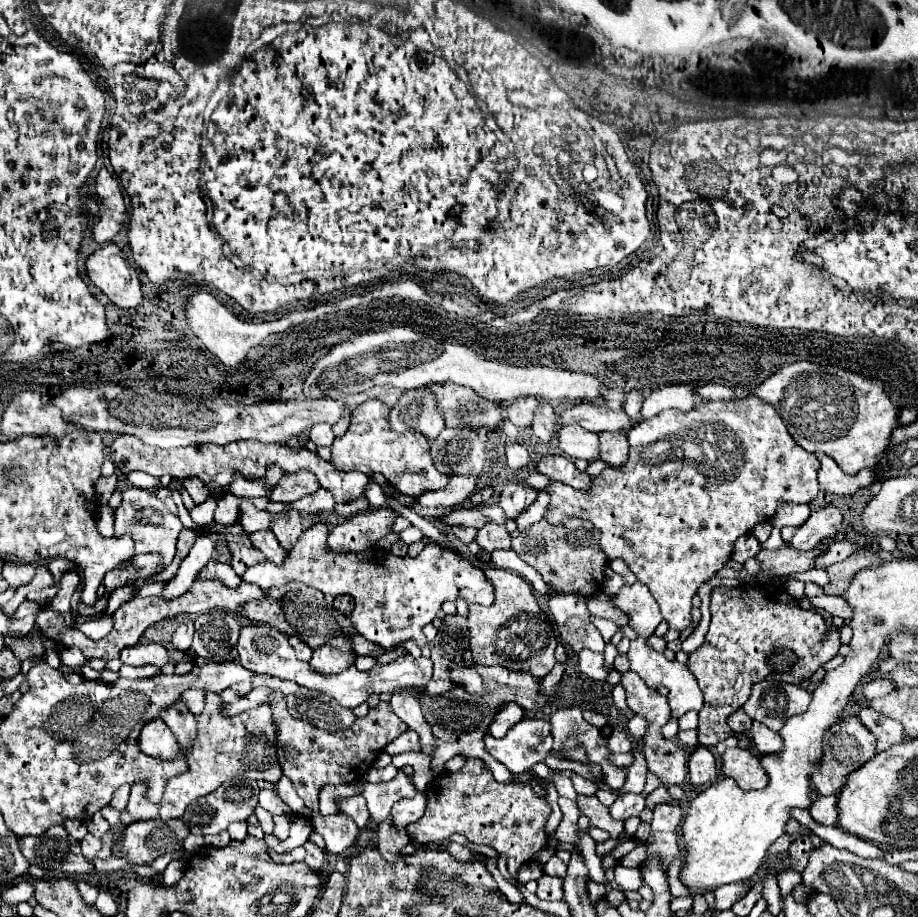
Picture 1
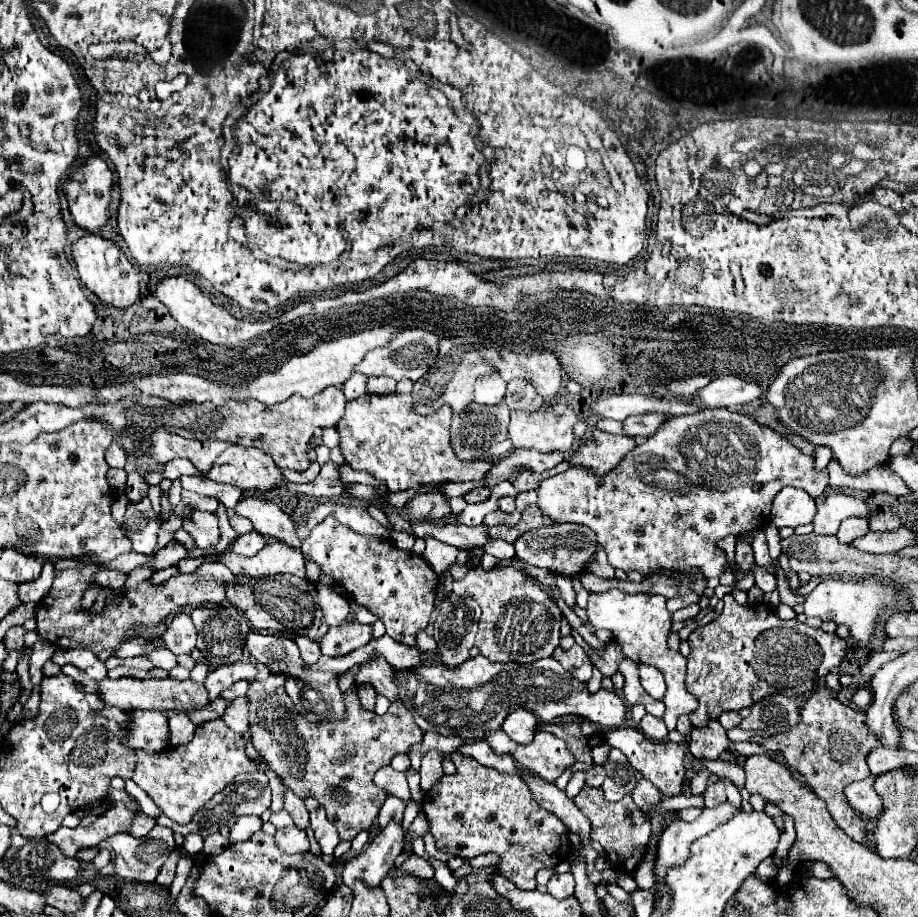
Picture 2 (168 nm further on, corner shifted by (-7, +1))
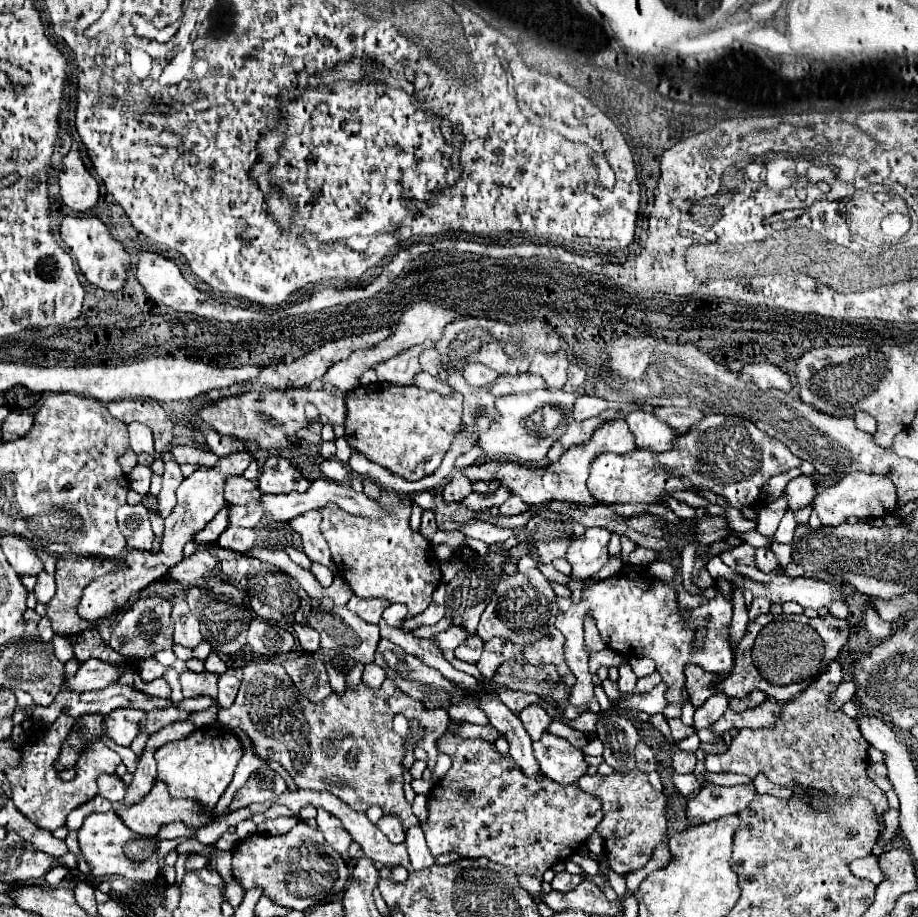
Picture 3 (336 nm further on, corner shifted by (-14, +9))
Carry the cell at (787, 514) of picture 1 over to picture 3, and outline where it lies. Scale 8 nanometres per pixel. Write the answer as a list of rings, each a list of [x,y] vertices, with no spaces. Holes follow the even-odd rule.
[[[798,475],[786,485],[786,497],[790,503],[790,509],[798,511],[806,505],[812,505],[814,493],[816,493],[816,481],[812,475]]]

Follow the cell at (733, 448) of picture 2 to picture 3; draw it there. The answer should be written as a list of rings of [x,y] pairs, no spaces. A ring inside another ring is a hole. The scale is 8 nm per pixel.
[[[706,415],[690,433],[678,435],[674,449],[652,453],[634,449],[626,455],[602,453],[590,465],[586,487],[600,503],[660,503],[668,491],[710,489],[726,497],[730,507],[742,509],[760,501],[762,485],[778,473],[800,467],[800,459],[786,445],[770,439],[754,423],[734,415]]]

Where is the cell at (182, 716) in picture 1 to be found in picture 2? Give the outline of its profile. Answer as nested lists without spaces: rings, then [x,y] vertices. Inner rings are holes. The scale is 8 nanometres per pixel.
[[[121,677],[117,681],[103,679],[97,683],[101,699],[107,705],[119,707],[119,709],[147,709],[147,711],[197,711],[209,705],[207,691],[201,683],[195,683],[191,679],[187,681],[175,681],[175,679],[135,679],[135,677]]]

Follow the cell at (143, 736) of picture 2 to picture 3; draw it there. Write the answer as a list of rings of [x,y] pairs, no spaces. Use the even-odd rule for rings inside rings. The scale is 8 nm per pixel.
[[[124,707],[124,709],[114,709],[106,715],[106,735],[122,747],[128,747],[132,739],[138,735],[138,725],[144,719],[144,711]]]

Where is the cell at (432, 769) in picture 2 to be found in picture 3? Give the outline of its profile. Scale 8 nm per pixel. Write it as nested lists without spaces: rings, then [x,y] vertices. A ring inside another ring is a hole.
[[[250,661],[242,665],[242,671],[244,677],[236,701],[218,713],[218,723],[246,731],[258,755],[282,763],[300,789],[330,791],[350,809],[362,813],[370,805],[378,805],[386,815],[402,817],[404,833],[420,823],[402,791],[404,741],[394,733],[392,719],[396,713],[404,713],[408,719],[416,717],[420,725],[426,727],[426,739],[418,739],[416,745],[426,749],[430,765],[434,765],[438,757],[434,741],[442,737],[448,727],[448,711],[442,711],[442,707],[426,711],[422,703],[398,691],[390,679],[386,679],[378,691],[360,683],[358,689],[348,689],[344,697],[330,695],[326,701],[312,703],[298,693],[278,663]]]

